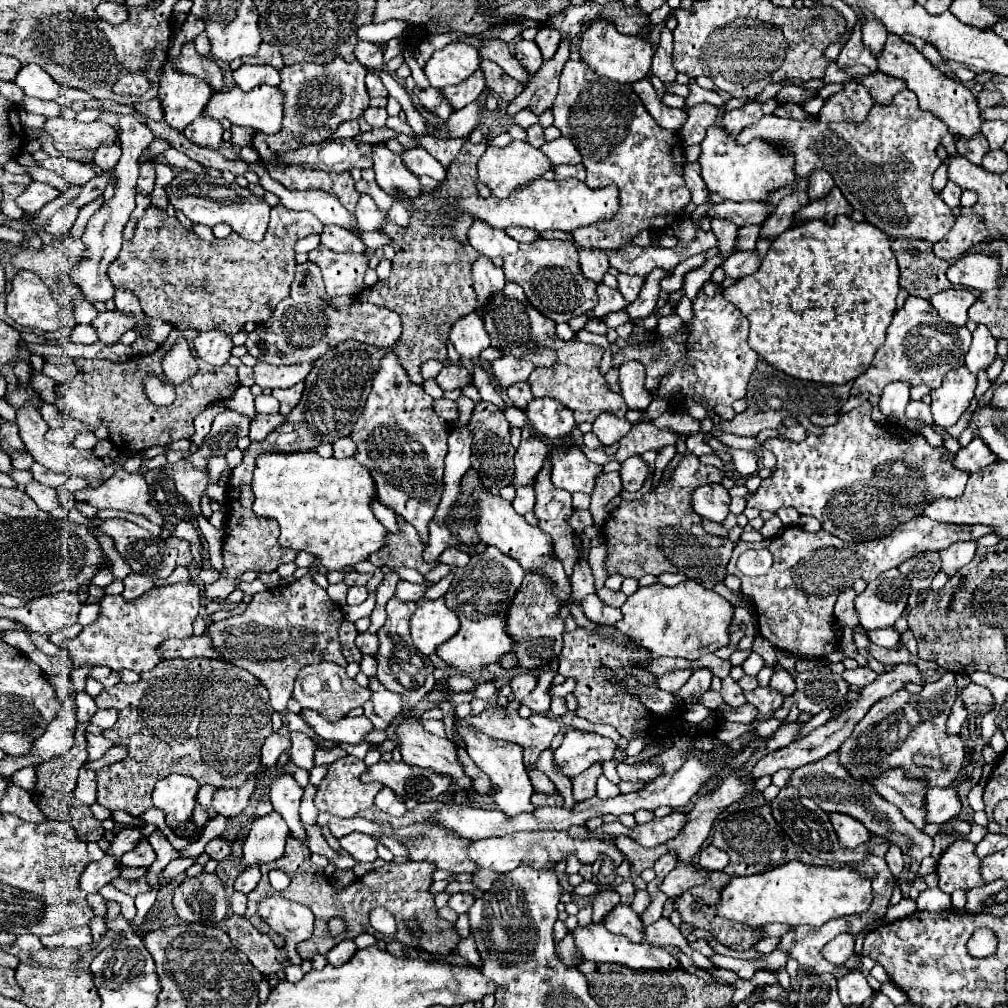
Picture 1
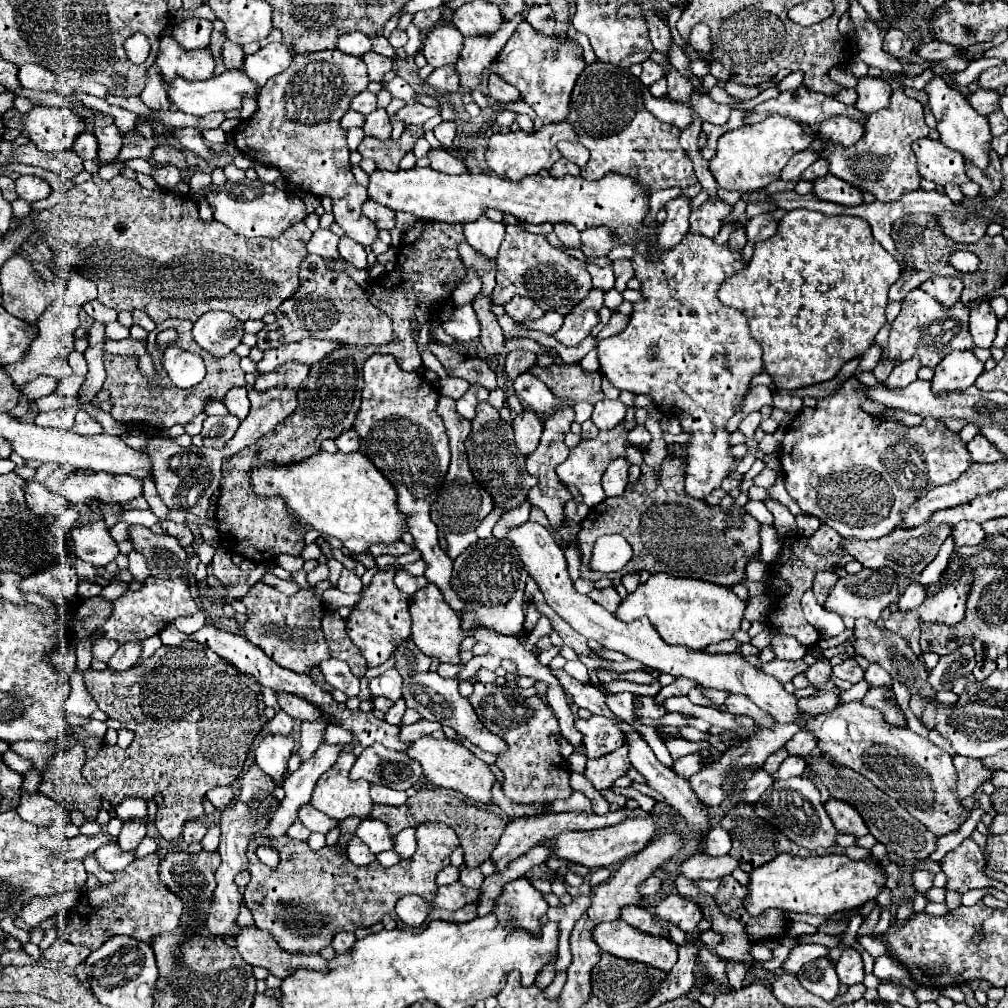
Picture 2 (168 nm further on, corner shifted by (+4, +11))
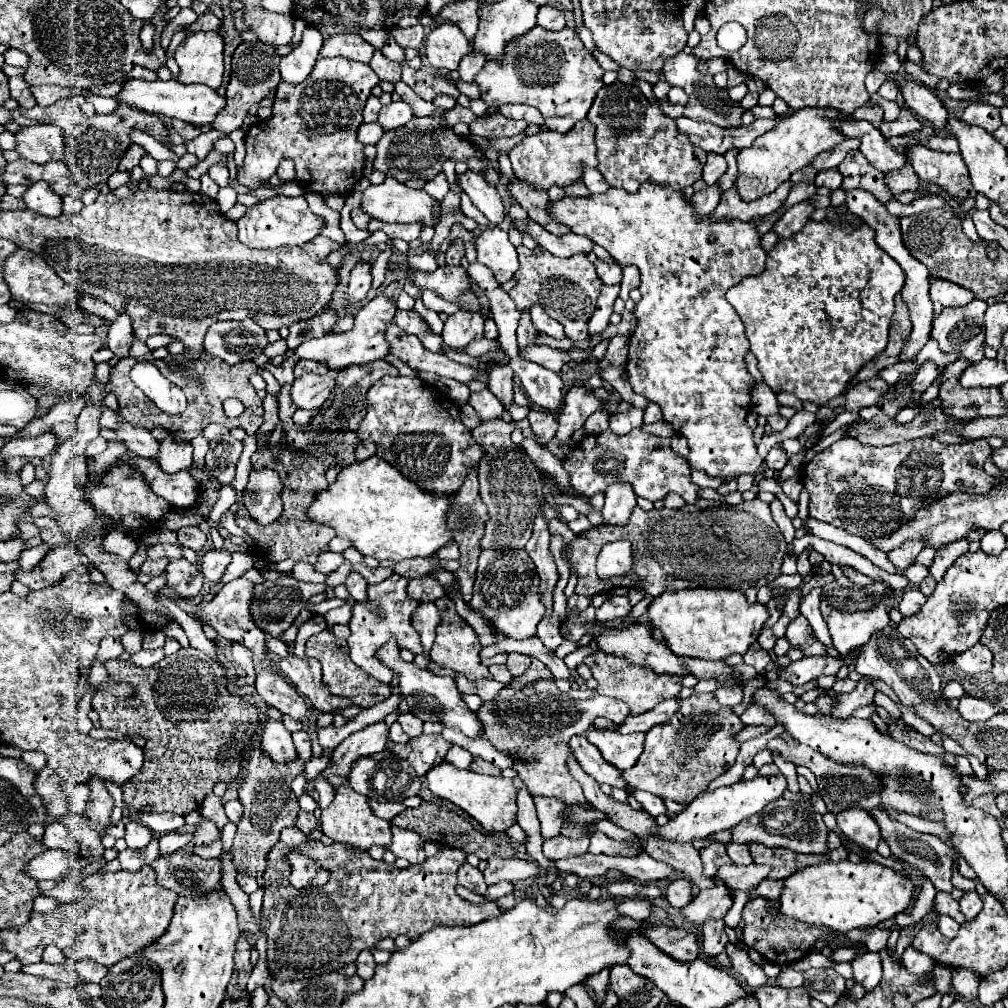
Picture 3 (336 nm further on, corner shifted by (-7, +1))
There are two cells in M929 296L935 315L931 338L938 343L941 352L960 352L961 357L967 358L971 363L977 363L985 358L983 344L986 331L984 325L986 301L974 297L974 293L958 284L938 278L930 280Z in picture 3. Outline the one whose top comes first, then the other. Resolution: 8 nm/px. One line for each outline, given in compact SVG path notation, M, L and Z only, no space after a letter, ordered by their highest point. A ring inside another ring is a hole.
M932 278L929 286L929 296L933 303L933 312L935 316L942 313L948 307L959 307L969 304L974 300L974 293L962 288L949 280Z
M978 298L959 307L948 307L935 316L931 338L935 340L941 352L960 352L962 358L977 363L985 358L984 315L986 301Z

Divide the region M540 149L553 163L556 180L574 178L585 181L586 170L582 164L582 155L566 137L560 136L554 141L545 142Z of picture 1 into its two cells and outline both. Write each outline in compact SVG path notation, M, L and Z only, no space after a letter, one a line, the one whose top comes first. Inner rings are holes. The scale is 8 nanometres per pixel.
M560 136L554 141L545 142L540 147L542 153L549 157L554 166L559 164L580 165L582 164L582 155L579 150L573 146L573 143L566 137Z
M559 164L557 166L554 166L553 171L556 180L574 178L584 182L586 178L586 170L583 164L580 165Z

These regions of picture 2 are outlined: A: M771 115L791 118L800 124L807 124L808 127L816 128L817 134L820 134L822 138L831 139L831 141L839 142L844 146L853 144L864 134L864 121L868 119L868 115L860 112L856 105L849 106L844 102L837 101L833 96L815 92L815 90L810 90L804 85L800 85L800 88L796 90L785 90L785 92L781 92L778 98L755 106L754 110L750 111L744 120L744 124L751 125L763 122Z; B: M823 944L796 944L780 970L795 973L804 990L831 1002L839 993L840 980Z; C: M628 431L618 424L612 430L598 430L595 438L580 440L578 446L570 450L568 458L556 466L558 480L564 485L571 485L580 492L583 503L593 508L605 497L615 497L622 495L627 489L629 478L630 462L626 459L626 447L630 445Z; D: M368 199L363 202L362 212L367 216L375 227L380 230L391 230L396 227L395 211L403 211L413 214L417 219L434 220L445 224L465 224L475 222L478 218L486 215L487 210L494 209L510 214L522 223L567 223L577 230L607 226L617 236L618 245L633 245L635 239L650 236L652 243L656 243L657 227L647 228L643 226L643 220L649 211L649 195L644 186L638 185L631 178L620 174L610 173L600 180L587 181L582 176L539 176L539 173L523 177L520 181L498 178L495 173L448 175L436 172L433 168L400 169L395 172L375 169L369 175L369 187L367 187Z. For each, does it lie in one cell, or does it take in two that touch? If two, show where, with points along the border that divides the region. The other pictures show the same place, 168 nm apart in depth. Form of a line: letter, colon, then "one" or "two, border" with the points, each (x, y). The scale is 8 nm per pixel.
A: two, border (863, 121), (854, 116), (839, 114), (827, 117), (816, 128)
B: two, border (827, 958), (818, 957), (807, 961), (796, 973)
C: two, border (625, 458), (616, 457), (605, 468), (601, 477), (601, 488), (606, 496)
D: two, border (368, 198), (370, 197), (394, 211)

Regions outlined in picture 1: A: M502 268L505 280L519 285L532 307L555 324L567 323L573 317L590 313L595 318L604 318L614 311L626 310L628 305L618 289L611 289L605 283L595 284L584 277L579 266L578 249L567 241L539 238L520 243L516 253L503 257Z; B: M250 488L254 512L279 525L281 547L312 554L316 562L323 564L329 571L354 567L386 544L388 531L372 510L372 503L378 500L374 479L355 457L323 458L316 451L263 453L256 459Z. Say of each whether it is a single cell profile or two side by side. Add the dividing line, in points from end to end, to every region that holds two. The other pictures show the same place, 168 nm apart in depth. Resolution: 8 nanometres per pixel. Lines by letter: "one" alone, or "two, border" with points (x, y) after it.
A: two, border (597, 284), (595, 287), (597, 302), (591, 309), (591, 312)
B: one

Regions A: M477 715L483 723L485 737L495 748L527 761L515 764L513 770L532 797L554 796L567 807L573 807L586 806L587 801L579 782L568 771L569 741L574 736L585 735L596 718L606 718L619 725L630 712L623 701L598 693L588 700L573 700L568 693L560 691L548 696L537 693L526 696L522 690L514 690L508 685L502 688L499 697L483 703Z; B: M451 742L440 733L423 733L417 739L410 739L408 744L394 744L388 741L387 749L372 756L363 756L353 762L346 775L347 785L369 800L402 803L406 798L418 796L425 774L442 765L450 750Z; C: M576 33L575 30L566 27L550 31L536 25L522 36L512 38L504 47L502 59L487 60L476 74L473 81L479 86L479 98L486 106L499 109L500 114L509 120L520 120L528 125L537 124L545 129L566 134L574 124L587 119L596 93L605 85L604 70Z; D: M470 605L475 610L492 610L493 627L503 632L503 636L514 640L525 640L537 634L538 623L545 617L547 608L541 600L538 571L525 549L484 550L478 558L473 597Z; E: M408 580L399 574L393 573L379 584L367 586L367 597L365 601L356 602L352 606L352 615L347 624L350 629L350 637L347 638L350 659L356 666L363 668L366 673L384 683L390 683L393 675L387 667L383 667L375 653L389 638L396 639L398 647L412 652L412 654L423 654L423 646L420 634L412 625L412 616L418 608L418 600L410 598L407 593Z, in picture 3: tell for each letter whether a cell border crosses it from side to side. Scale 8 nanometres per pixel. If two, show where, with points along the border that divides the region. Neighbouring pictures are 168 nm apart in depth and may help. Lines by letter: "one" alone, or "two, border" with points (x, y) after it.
A: one
B: two, border (386, 749), (399, 755), (421, 778)
C: two, border (498, 108), (505, 103), (528, 104), (538, 110), (545, 126)
D: one
E: one

